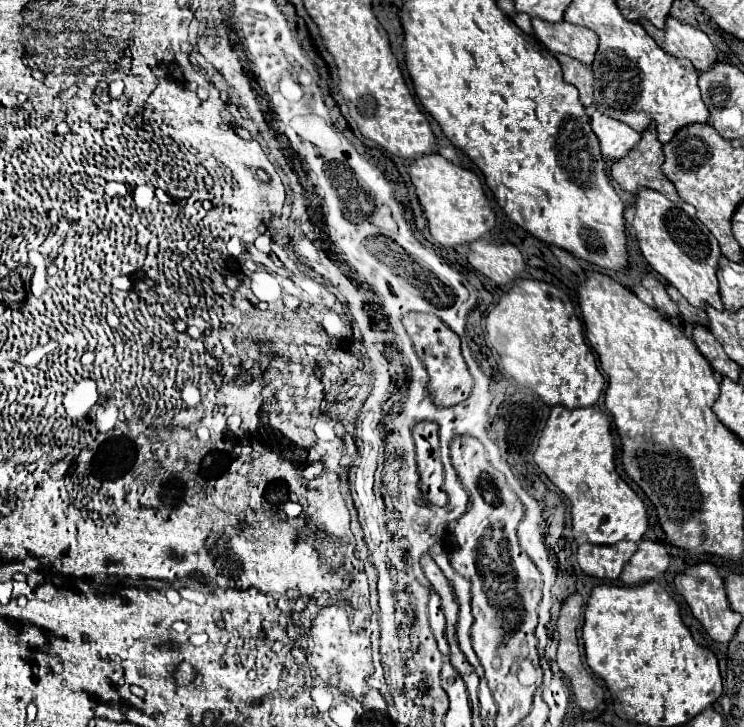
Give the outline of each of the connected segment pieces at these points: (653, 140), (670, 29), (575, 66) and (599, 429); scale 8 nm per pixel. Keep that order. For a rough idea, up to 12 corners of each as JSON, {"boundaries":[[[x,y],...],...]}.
{"boundaries":[[[645,129],[611,175],[629,193],[649,187],[679,201],[663,175],[661,143]],[[671,15],[663,29],[641,25],[661,49],[689,59],[697,71],[717,61],[699,27]],[[555,57],[563,79],[579,89],[581,103],[593,103],[593,71],[573,57]],[[551,409],[537,467],[573,537],[641,541],[647,511],[615,471],[609,417]]]}

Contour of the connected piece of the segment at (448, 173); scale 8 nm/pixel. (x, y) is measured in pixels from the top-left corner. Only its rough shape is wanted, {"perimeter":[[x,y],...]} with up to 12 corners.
{"perimeter":[[439,153],[411,163],[431,237],[467,245],[495,227],[477,173]]}

